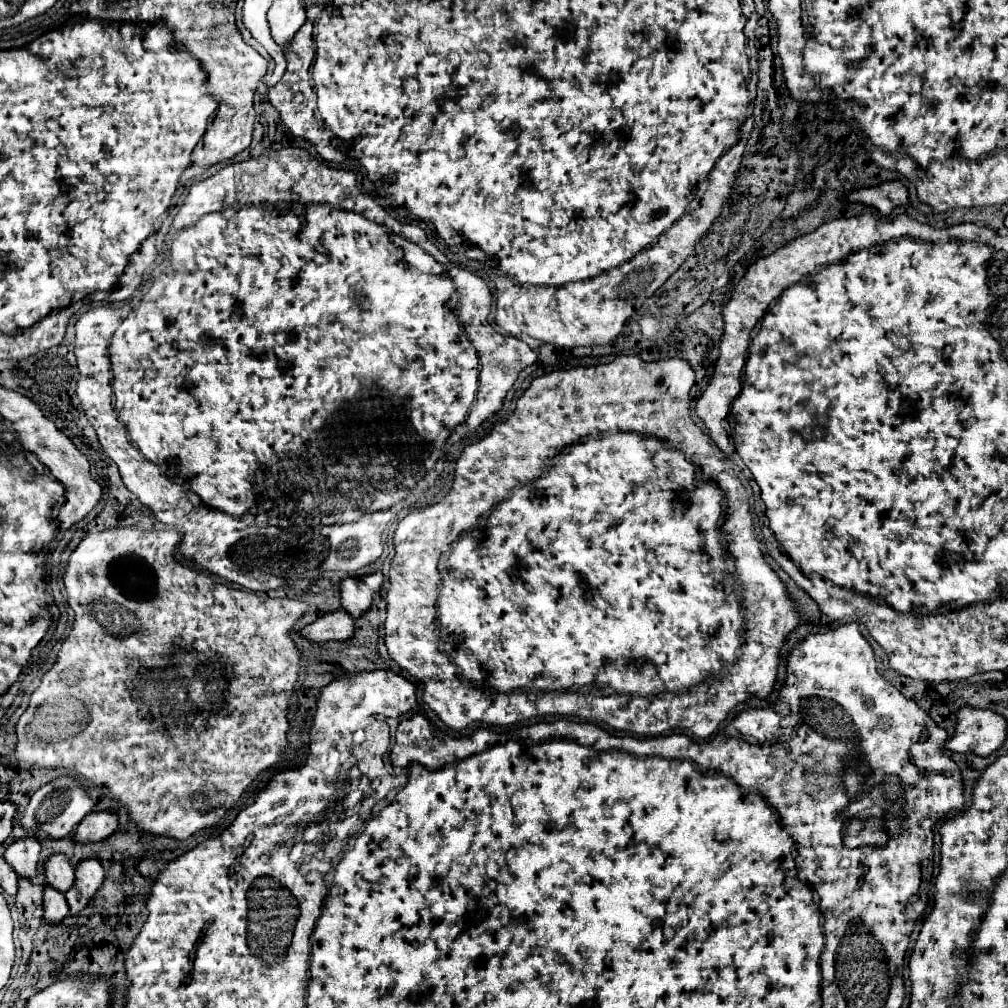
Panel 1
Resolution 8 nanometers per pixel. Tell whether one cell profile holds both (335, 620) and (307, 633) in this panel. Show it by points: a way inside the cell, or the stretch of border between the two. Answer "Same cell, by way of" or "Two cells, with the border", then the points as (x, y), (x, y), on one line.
Same cell, by way of (321, 627)

